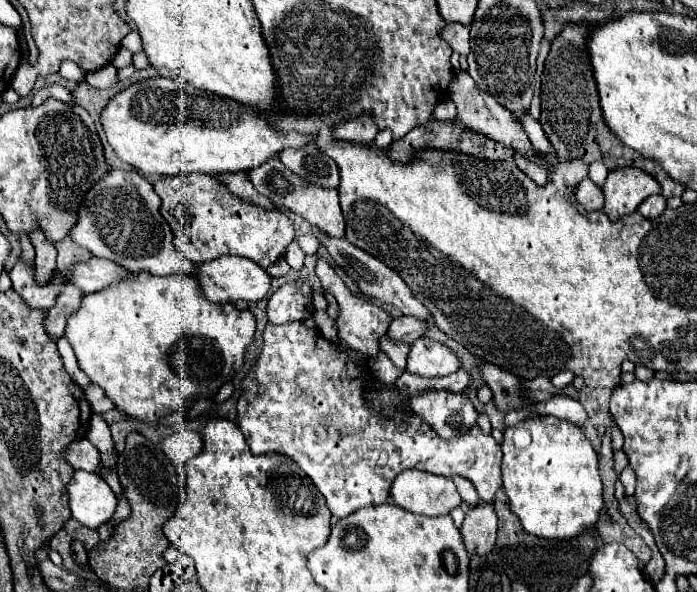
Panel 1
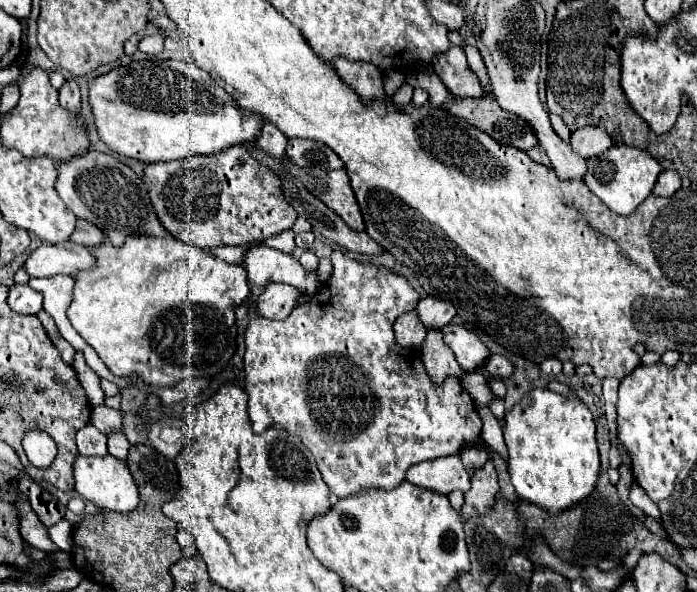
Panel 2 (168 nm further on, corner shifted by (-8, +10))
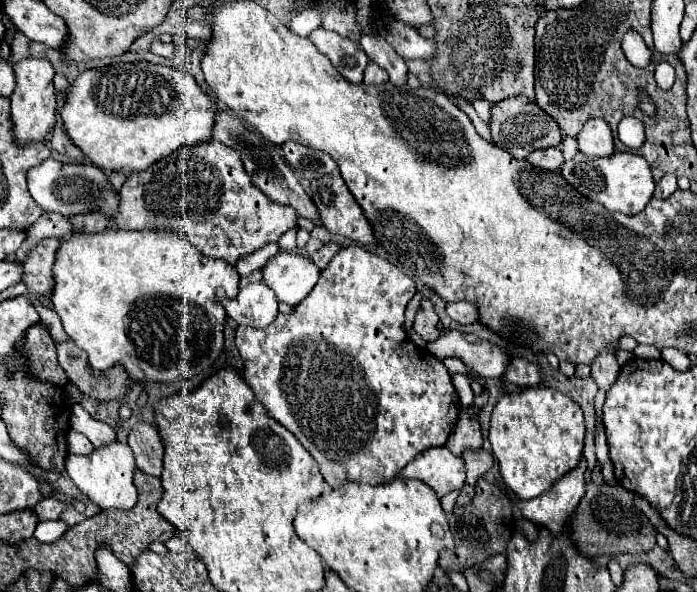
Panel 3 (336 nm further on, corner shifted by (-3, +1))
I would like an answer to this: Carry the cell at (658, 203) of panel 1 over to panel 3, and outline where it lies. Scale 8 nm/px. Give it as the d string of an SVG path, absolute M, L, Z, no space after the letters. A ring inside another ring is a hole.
M666 174L658 184L656 184L656 192L654 192L654 198L670 198L674 192L676 192L676 176L674 174Z

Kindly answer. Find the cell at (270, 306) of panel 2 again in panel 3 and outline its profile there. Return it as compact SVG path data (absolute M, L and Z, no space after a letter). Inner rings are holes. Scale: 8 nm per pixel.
M262 282L240 288L234 300L228 300L222 290L218 292L218 298L222 298L226 314L240 326L266 328L278 316L278 298L268 286L262 286Z

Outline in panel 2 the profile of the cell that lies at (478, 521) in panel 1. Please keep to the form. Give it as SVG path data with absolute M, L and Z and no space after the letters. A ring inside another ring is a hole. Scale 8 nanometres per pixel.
M487 461L483 467L475 469L471 475L471 489L465 493L463 513L465 517L471 517L473 513L485 513L499 491L497 485L497 473L493 467L493 461Z

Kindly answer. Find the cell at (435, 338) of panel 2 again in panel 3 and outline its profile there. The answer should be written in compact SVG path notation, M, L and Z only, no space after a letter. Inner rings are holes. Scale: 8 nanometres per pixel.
M422 300L422 306L416 314L416 320L414 320L414 330L416 334L420 334L426 342L434 342L440 334L438 330L438 314L434 312L432 308L432 302L430 300Z

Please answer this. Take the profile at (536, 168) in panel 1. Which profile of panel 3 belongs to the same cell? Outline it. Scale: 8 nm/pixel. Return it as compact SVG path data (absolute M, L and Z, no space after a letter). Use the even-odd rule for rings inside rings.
M556 146L546 148L546 150L538 150L538 152L530 154L526 160L528 160L532 166L546 168L546 170L558 170L558 168L564 164L562 152L560 152Z

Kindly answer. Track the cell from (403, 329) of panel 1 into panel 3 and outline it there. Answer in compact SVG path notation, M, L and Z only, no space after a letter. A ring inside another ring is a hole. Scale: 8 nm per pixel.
M452 302L452 304L448 304L446 314L458 324L474 324L476 322L476 310L468 302Z

